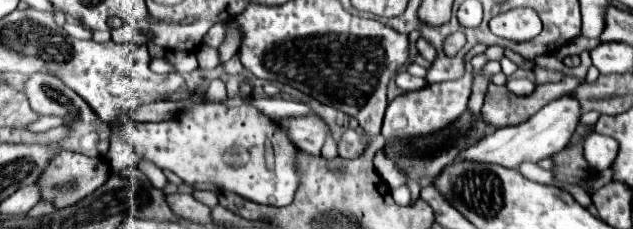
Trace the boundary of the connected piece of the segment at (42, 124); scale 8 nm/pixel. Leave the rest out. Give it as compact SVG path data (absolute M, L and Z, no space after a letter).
M37 118L27 126L27 130L29 132L47 132L49 128L55 128L55 126L61 126L61 124L63 124L61 118Z

